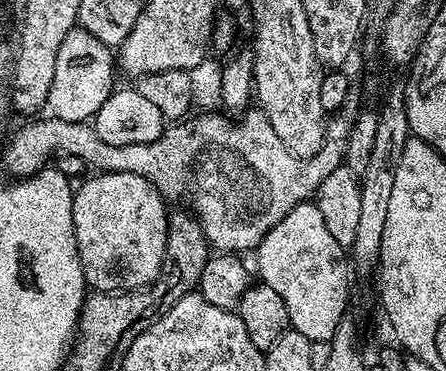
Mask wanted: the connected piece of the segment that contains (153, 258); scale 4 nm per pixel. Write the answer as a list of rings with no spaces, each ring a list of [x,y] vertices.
[[[99,172],[91,175],[95,176],[88,175],[71,197],[84,281],[97,292],[118,294],[146,288],[159,277],[165,254],[169,208],[163,193],[137,174]]]

